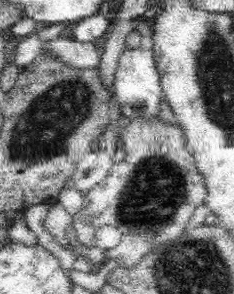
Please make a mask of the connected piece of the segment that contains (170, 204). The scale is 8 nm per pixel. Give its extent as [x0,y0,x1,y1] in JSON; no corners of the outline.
[73,111,208,267]

